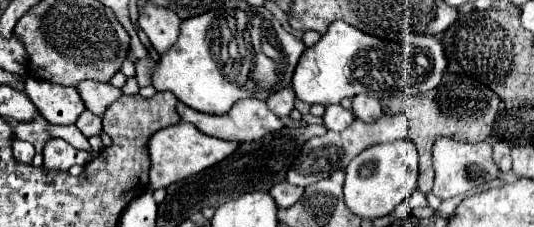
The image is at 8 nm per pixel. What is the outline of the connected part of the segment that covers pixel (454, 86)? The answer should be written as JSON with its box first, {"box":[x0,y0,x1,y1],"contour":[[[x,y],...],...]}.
{"box":[383,70,503,192],"contour":[[[449,70],[443,74],[443,80],[437,88],[423,94],[397,94],[383,100],[383,110],[387,114],[403,112],[409,118],[409,140],[419,150],[419,182],[417,188],[429,192],[433,186],[433,168],[431,168],[431,148],[433,142],[441,136],[455,138],[457,142],[479,142],[491,134],[493,118],[503,108],[503,100],[483,86],[483,82],[471,82],[471,78],[459,78]]]}

